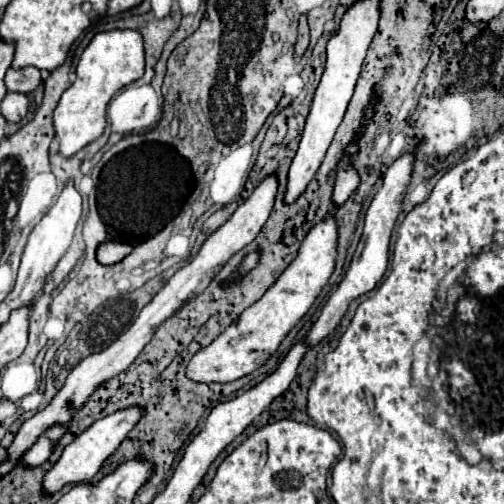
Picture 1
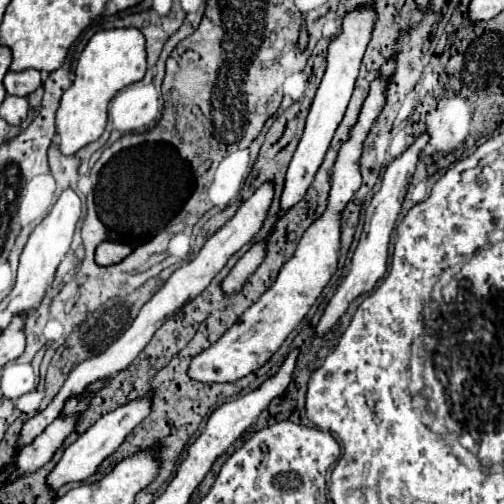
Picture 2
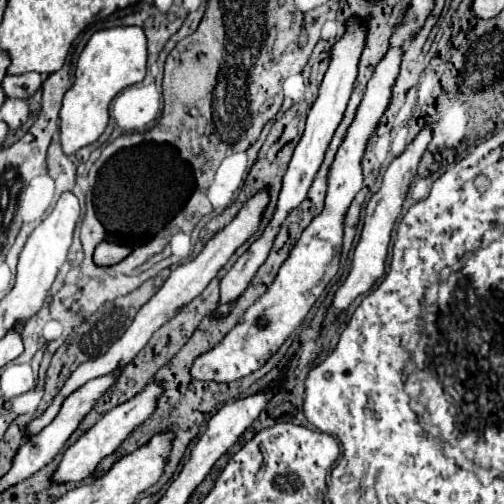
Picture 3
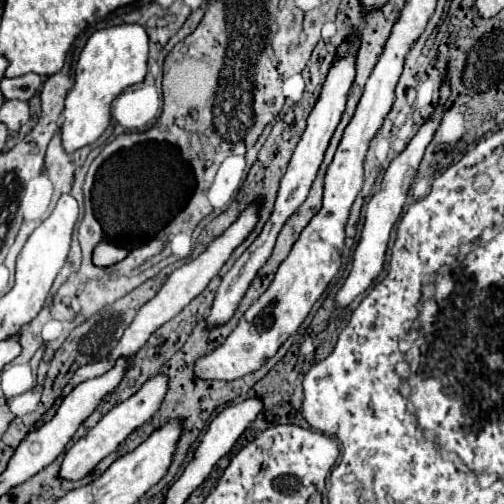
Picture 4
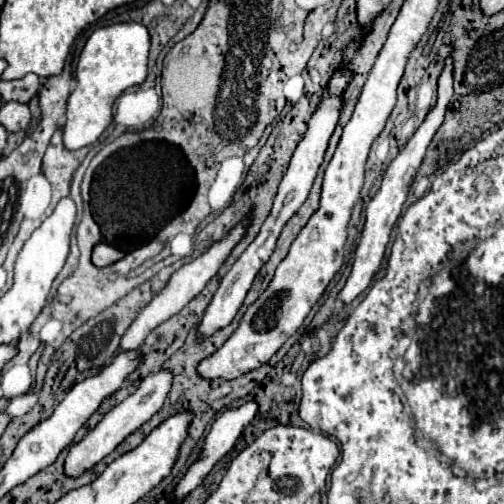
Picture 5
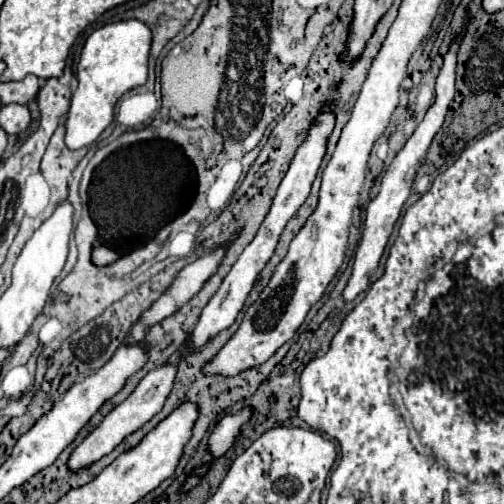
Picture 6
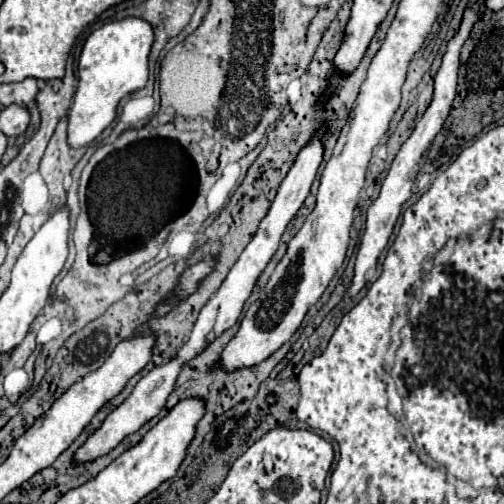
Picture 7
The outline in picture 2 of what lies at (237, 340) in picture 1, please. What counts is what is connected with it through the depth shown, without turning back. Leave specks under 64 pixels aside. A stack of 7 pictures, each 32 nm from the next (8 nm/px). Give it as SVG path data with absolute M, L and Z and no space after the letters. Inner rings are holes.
M394 60L384 64L380 68L380 72L382 72L382 78L378 78L370 84L370 92L360 110L358 124L356 124L356 128L352 128L350 140L340 148L338 160L332 168L332 190L330 190L330 198L328 198L328 212L324 212L324 216L320 220L316 220L308 228L308 232L304 232L292 260L288 260L288 264L284 264L276 282L260 296L260 300L254 302L248 310L244 310L244 314L238 318L238 322L232 324L232 328L228 328L220 336L220 340L216 340L210 348L202 350L200 354L196 354L192 358L192 362L188 366L188 376L192 380L196 380L196 382L234 382L234 380L240 380L240 378L248 376L250 372L262 368L270 360L270 356L280 348L280 344L286 340L286 336L308 314L310 306L316 302L322 288L328 284L328 280L336 272L338 250L340 250L340 212L362 184L362 176L358 170L362 142L364 142L372 122L376 120L376 116L380 114L380 110L384 106L384 96L386 96L384 86L386 86L386 80L394 72Z

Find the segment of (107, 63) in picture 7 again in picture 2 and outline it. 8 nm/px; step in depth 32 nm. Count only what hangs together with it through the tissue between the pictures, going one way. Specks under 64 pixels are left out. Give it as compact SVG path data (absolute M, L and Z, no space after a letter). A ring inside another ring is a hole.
M116 28L96 32L84 52L78 58L76 80L62 94L60 108L56 112L56 132L60 138L60 152L64 156L76 154L86 144L98 140L106 128L106 108L112 96L128 84L144 78L146 72L146 50L144 36L136 28Z

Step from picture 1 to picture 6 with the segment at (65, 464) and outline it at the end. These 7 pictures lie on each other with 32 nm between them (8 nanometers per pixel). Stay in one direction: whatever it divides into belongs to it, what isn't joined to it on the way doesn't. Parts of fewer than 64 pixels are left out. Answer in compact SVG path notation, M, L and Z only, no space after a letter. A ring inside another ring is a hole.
M160 366L158 370L152 370L148 372L140 384L136 386L136 390L122 402L118 404L110 414L104 416L104 420L72 450L70 458L68 458L68 470L70 472L78 472L82 468L88 468L92 466L94 462L98 462L102 456L110 454L128 434L136 432L140 426L144 426L154 414L158 414L172 390L172 382L174 382L174 376L176 376L176 368L174 366Z

